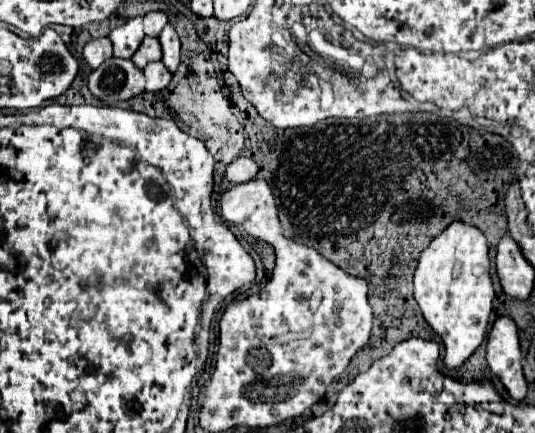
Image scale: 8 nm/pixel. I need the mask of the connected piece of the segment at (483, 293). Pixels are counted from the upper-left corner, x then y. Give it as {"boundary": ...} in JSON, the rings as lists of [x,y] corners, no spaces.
{"boundary":[[[455,220],[429,244],[427,250],[421,252],[413,284],[413,294],[425,322],[443,340],[443,364],[451,370],[461,368],[485,338],[495,298],[489,276],[489,246],[483,232]]]}

